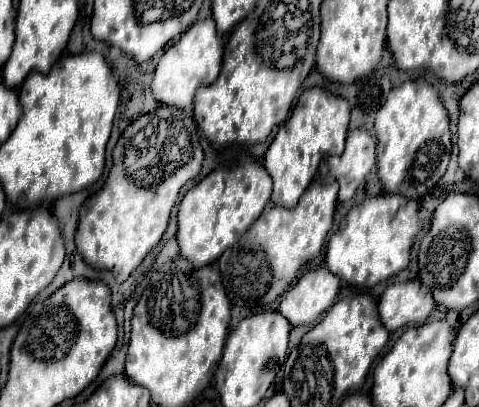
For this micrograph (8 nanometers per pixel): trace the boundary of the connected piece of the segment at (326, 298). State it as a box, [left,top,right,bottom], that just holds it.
[280,267,340,325]

